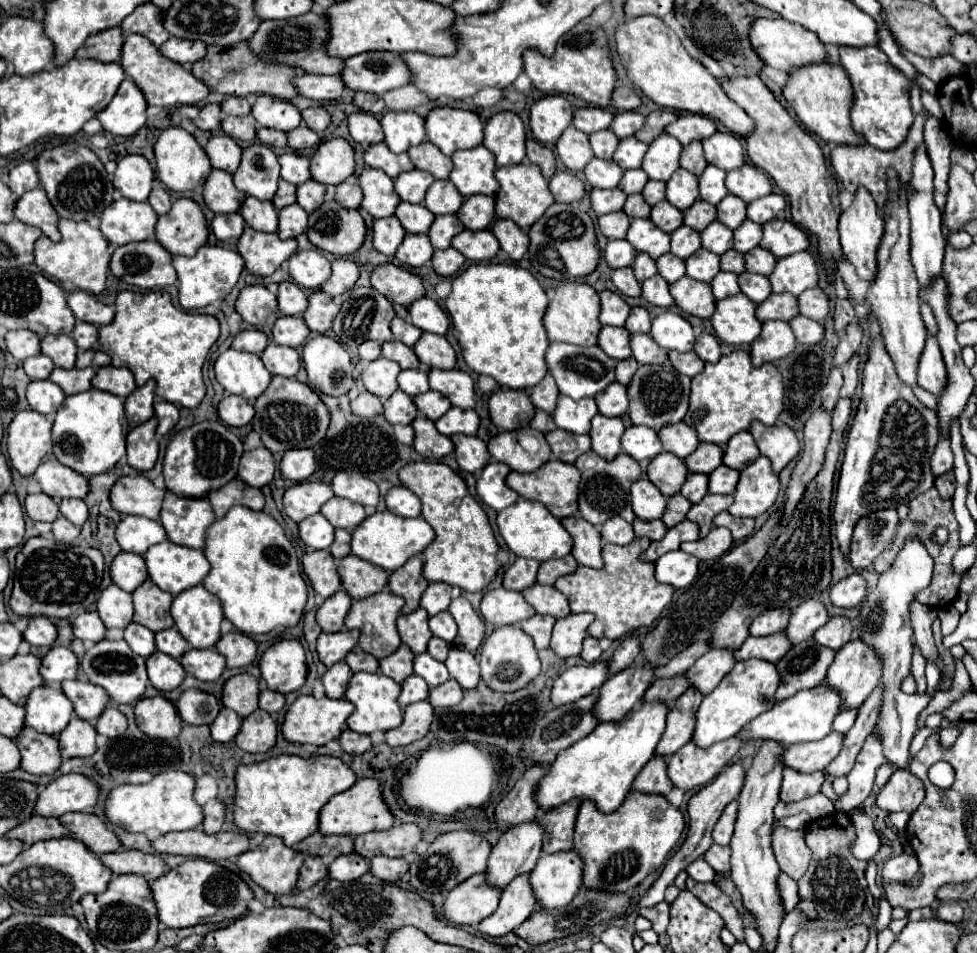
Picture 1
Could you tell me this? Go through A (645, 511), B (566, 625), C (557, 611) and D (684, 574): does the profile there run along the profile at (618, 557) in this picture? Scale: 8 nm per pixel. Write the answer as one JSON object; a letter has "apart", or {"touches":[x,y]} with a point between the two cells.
{"A":"apart","B":{"touches":[588,613]},"C":{"touches":[564,595]},"D":{"touches":[658,580]}}

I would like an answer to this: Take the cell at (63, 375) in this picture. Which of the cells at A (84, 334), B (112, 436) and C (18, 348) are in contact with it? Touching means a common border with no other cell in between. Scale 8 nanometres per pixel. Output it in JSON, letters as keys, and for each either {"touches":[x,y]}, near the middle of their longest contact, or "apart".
{"A":"apart","B":{"touches":[79,392]},"C":"apart"}

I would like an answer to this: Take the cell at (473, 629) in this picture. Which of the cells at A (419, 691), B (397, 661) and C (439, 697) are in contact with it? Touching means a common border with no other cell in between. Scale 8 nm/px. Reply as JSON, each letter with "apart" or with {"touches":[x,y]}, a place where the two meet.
{"A":"apart","B":"apart","C":"apart"}

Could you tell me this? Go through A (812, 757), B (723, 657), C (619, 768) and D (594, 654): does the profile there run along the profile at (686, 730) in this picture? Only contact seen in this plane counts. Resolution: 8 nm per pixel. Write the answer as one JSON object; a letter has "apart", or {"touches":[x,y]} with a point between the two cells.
{"A":"apart","B":{"touches":[697,689]},"C":{"touches":[664,728]},"D":"apart"}

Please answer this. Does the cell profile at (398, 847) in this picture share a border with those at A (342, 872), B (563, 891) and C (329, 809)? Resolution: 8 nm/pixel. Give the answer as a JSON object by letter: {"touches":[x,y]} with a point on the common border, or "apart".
{"A":{"touches":[362,855]},"B":"apart","C":{"touches":[376,830]}}

